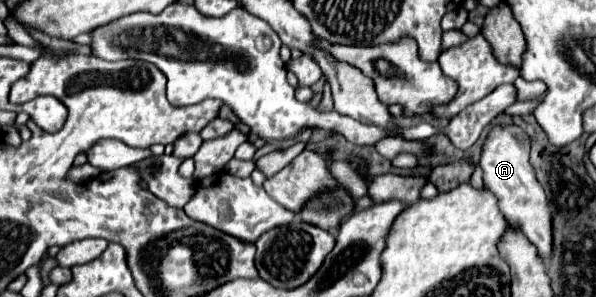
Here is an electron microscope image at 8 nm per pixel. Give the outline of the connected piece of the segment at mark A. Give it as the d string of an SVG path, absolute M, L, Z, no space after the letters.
M494 128L484 142L484 152L478 166L484 172L484 186L498 196L500 210L506 214L510 228L520 230L538 248L538 256L548 260L552 254L552 214L548 210L544 188L536 180L534 168L528 160L530 144L522 144L518 138L520 136L512 128Z

